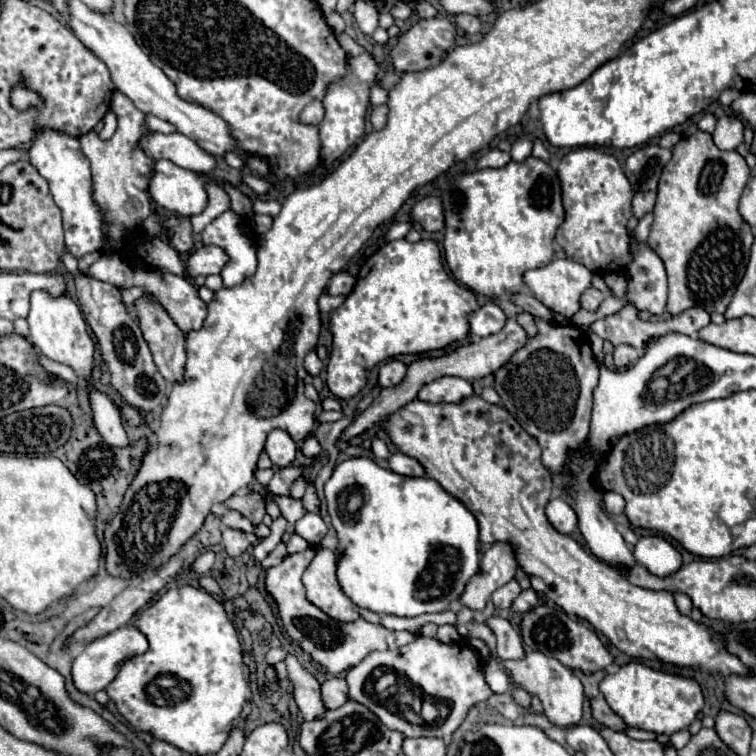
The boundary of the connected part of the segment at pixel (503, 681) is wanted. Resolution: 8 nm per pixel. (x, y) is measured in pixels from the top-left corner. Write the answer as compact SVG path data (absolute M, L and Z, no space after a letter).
M492 658L486 660L484 674L486 674L486 682L488 682L488 686L490 686L492 692L496 692L496 694L508 692L508 688L510 688L510 678L506 676L506 672L504 672L502 668L498 668L498 664L496 664Z

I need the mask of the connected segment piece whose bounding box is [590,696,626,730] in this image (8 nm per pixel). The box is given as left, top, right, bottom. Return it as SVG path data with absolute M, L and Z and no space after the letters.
M602 696L598 698L590 698L590 706L592 706L592 716L602 724L602 726L608 726L612 730L624 730L626 724L620 720L620 716L616 716L610 706L606 704L606 700Z

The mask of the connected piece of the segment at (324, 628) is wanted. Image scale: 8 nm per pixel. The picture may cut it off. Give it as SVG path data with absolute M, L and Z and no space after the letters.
M310 546L304 552L288 554L278 566L268 568L266 590L278 602L278 612L288 636L294 642L298 642L298 646L304 652L308 652L328 672L342 674L350 670L354 664L360 664L372 650L386 650L388 640L394 636L394 632L378 624L370 624L364 618L358 618L356 622L338 622L328 614L324 614L320 608L316 608L312 602L308 602L304 596L304 584L300 582L300 574L308 568L314 556L316 556L316 548Z

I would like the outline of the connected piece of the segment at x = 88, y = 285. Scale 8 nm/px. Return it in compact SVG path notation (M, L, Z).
M66 252L62 256L62 262L64 262L66 270L74 274L78 304L84 312L88 326L92 328L92 332L98 340L102 358L112 374L112 386L122 394L122 398L128 404L136 406L140 412L162 410L168 400L168 394L170 394L170 384L162 378L162 374L158 372L158 368L152 360L150 348L148 348L146 340L142 338L142 330L138 326L138 318L126 312L120 290L112 284L82 276L82 272L78 270L78 258L70 256L70 252Z

